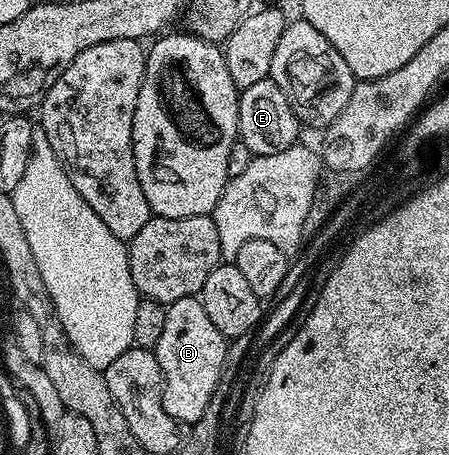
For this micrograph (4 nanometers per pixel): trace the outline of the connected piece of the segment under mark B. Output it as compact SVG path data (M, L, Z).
M183 297L168 304L167 321L155 352L162 370L162 407L181 425L198 423L219 385L219 373L227 350L227 340L203 309L200 298Z

